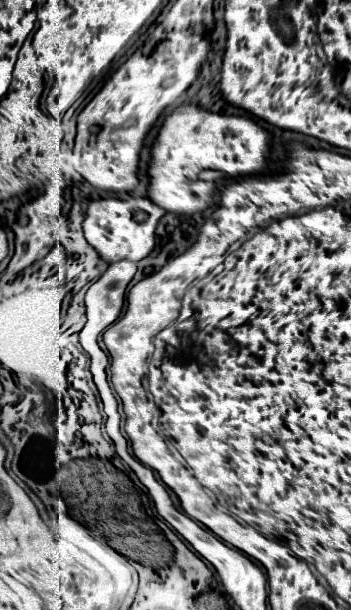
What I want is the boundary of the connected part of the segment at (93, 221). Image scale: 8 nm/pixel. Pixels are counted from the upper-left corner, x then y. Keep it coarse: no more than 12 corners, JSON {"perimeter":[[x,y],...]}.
{"perimeter":[[147,196],[89,204],[83,230],[105,262],[143,260],[165,210]]}

